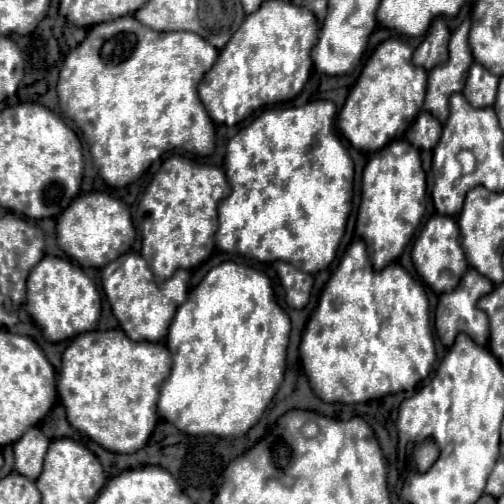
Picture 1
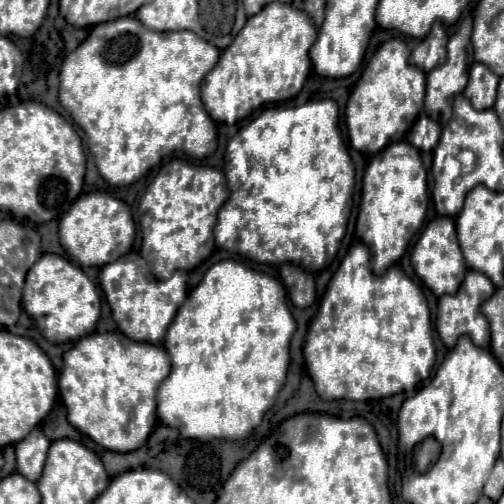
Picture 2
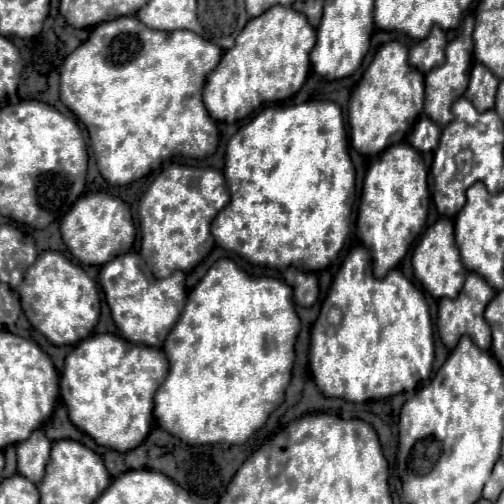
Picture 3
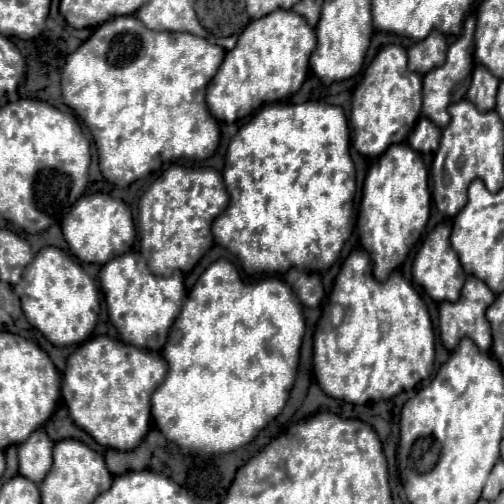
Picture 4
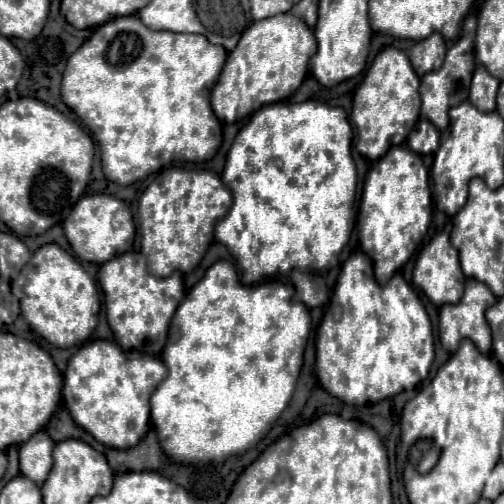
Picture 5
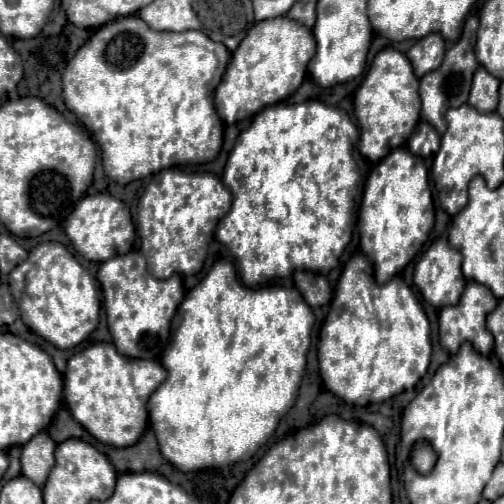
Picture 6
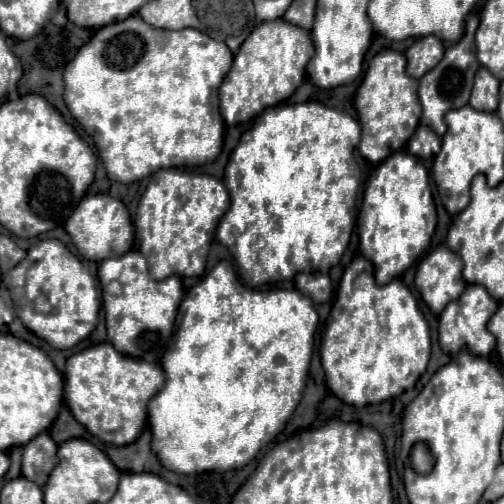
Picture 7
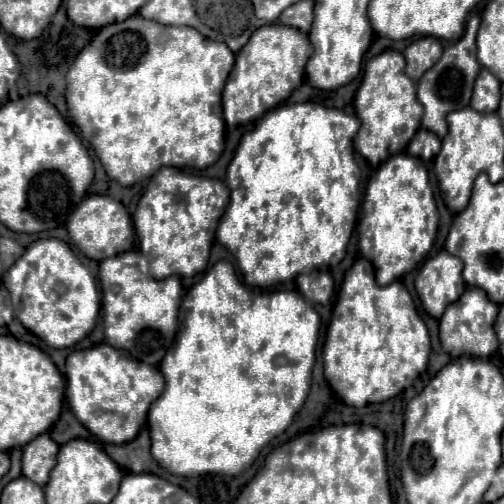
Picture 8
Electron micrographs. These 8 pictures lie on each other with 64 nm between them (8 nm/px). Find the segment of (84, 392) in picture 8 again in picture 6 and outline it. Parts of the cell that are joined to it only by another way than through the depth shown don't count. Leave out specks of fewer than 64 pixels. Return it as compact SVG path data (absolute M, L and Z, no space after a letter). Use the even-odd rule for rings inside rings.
M96 342L68 360L63 397L72 416L100 442L118 448L132 446L148 424L148 396L166 380L164 366L154 360L122 356L114 344Z

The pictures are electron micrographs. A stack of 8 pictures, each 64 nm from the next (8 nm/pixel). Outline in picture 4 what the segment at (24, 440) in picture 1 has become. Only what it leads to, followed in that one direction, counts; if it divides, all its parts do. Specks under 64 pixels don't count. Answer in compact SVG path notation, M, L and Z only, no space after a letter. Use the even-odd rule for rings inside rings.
M44 430L32 432L32 436L18 446L20 474L30 478L34 484L42 484L52 466L52 446L54 442Z

